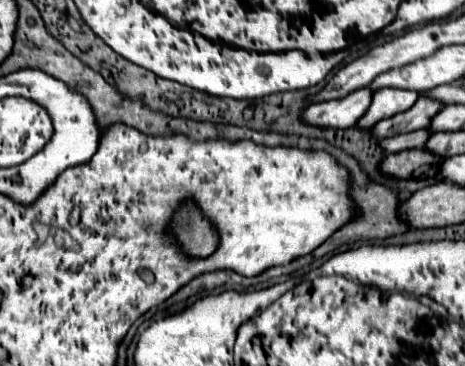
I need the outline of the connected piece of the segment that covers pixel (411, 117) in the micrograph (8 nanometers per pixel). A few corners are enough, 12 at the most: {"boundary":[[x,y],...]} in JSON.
{"boundary":[[420,94],[402,114],[372,128],[378,138],[426,128],[444,104]]}

